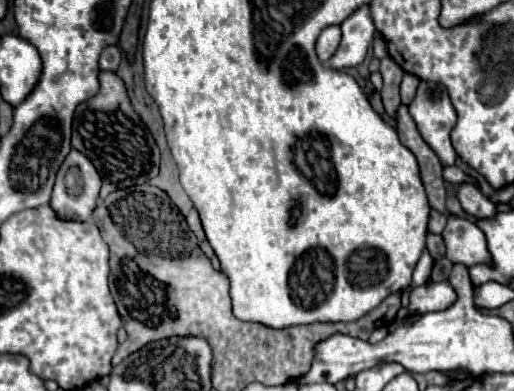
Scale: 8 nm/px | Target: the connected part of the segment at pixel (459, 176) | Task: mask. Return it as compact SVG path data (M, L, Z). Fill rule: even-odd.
M444 167L444 179L448 181L448 183L462 183L462 182L470 182L476 183L477 180L473 177L467 176L462 169L458 169L458 167Z

